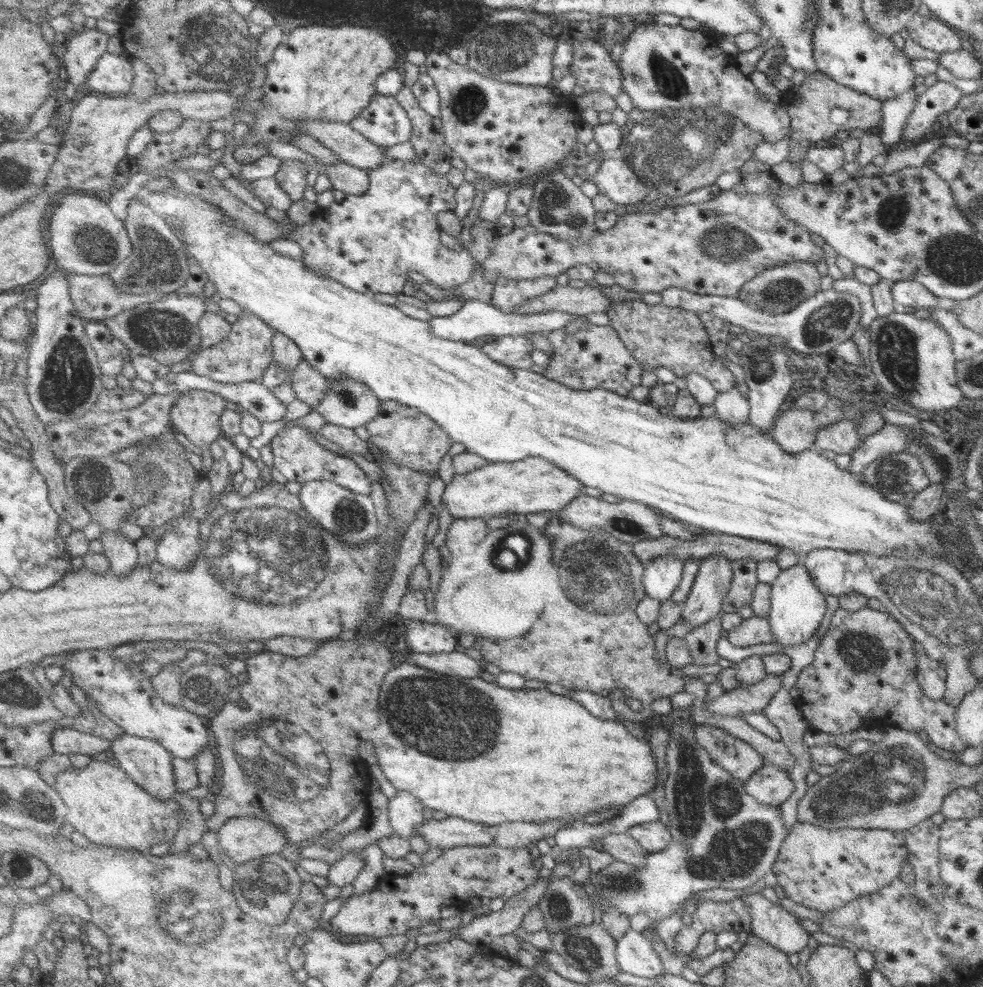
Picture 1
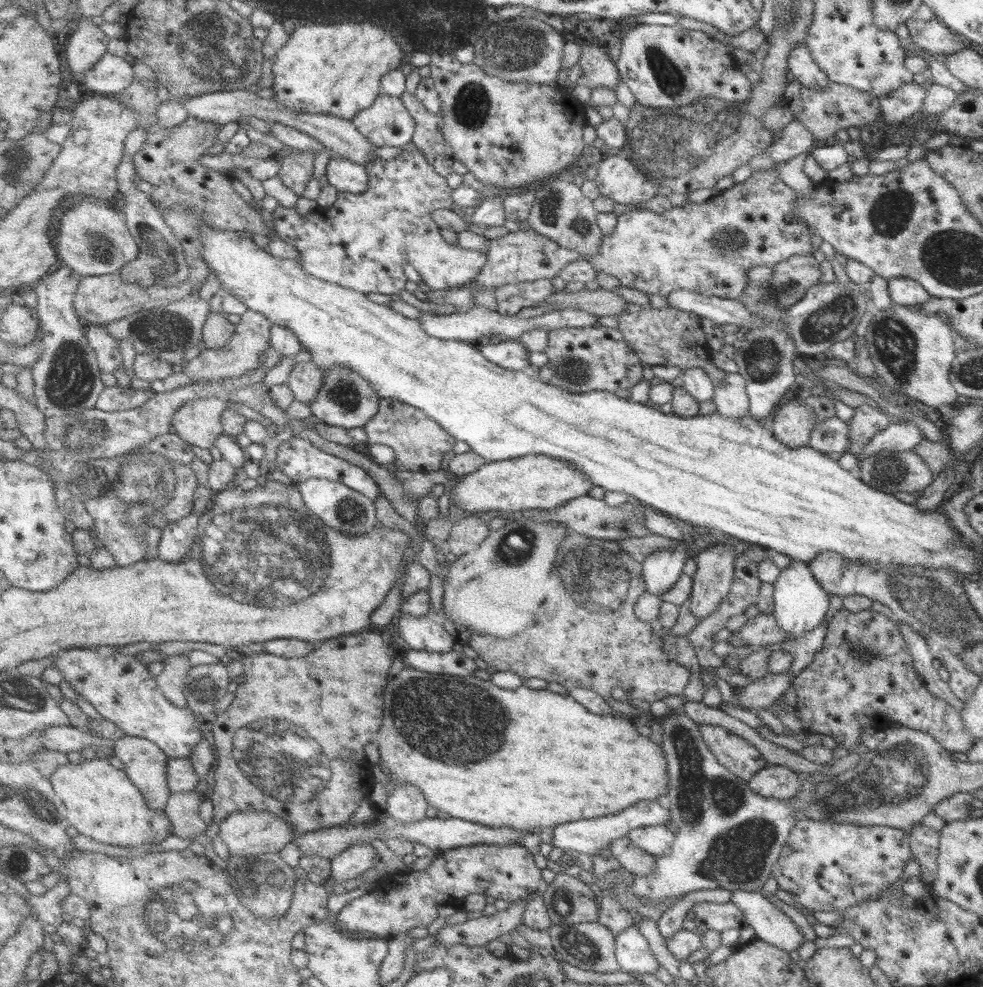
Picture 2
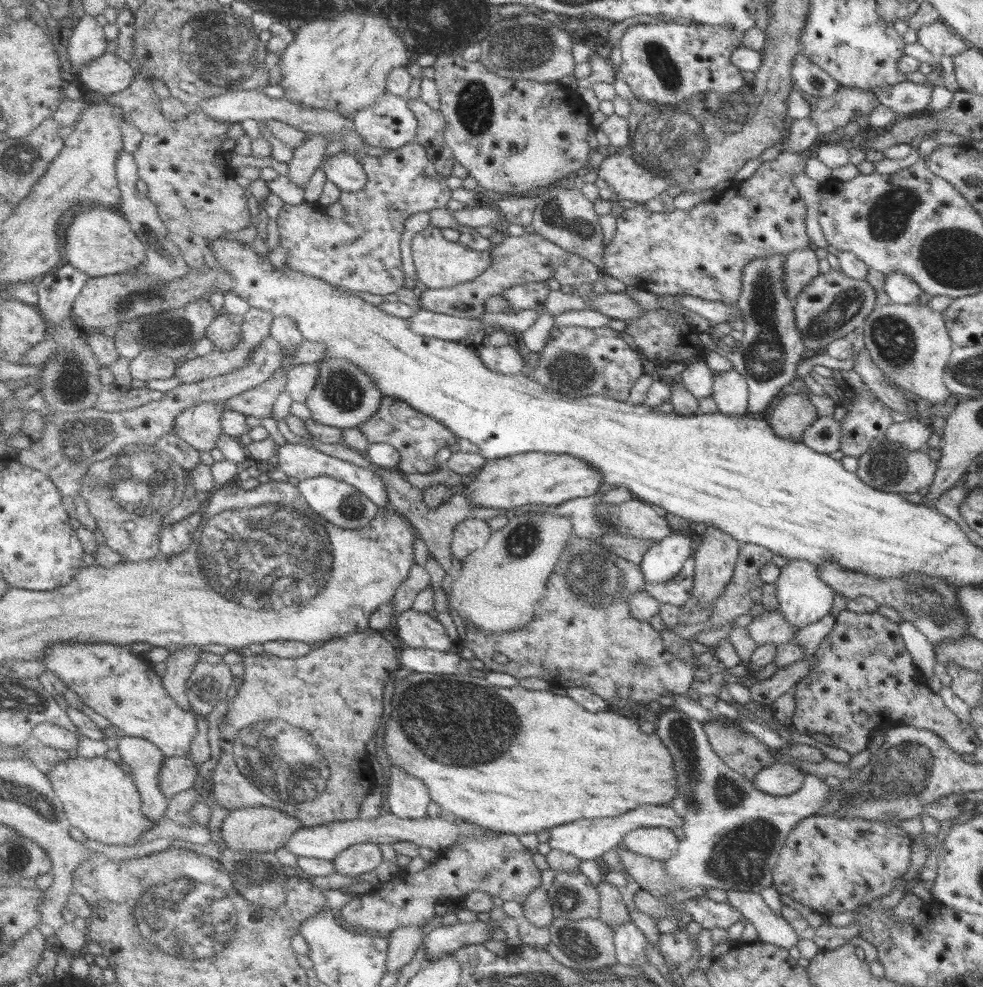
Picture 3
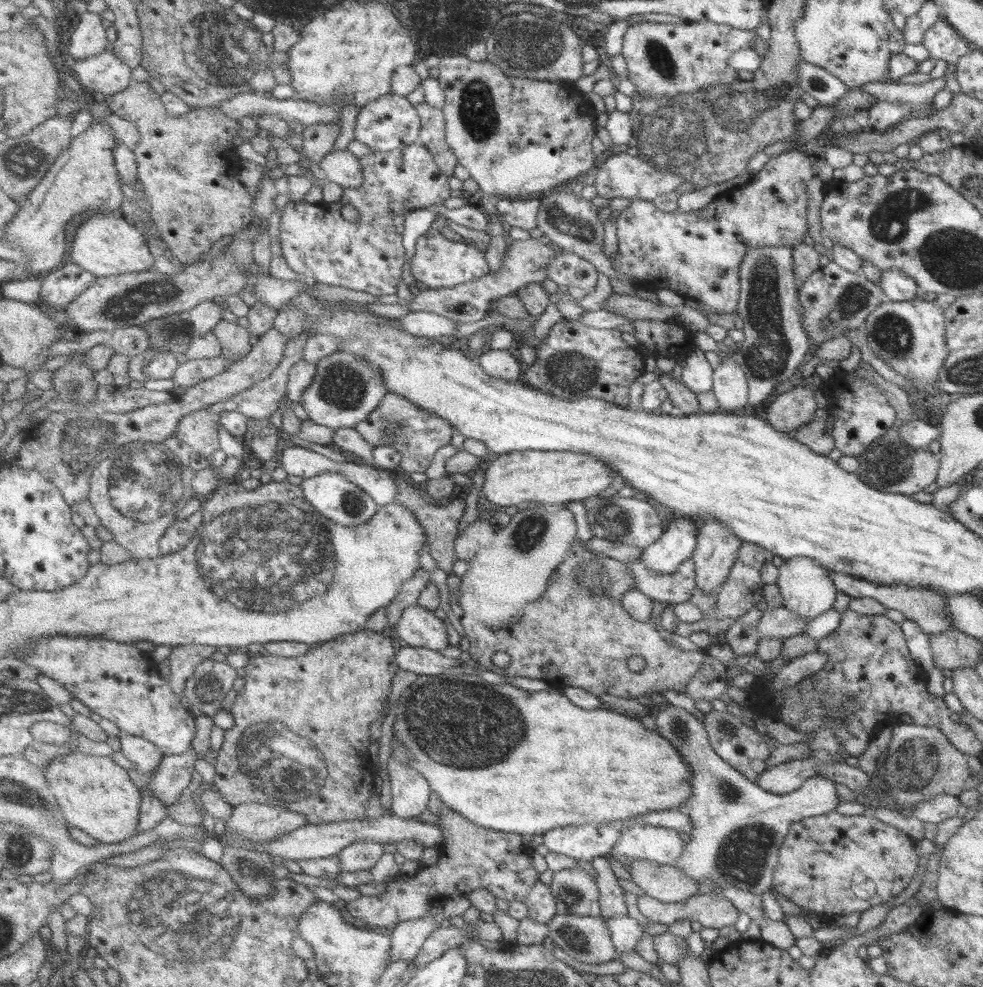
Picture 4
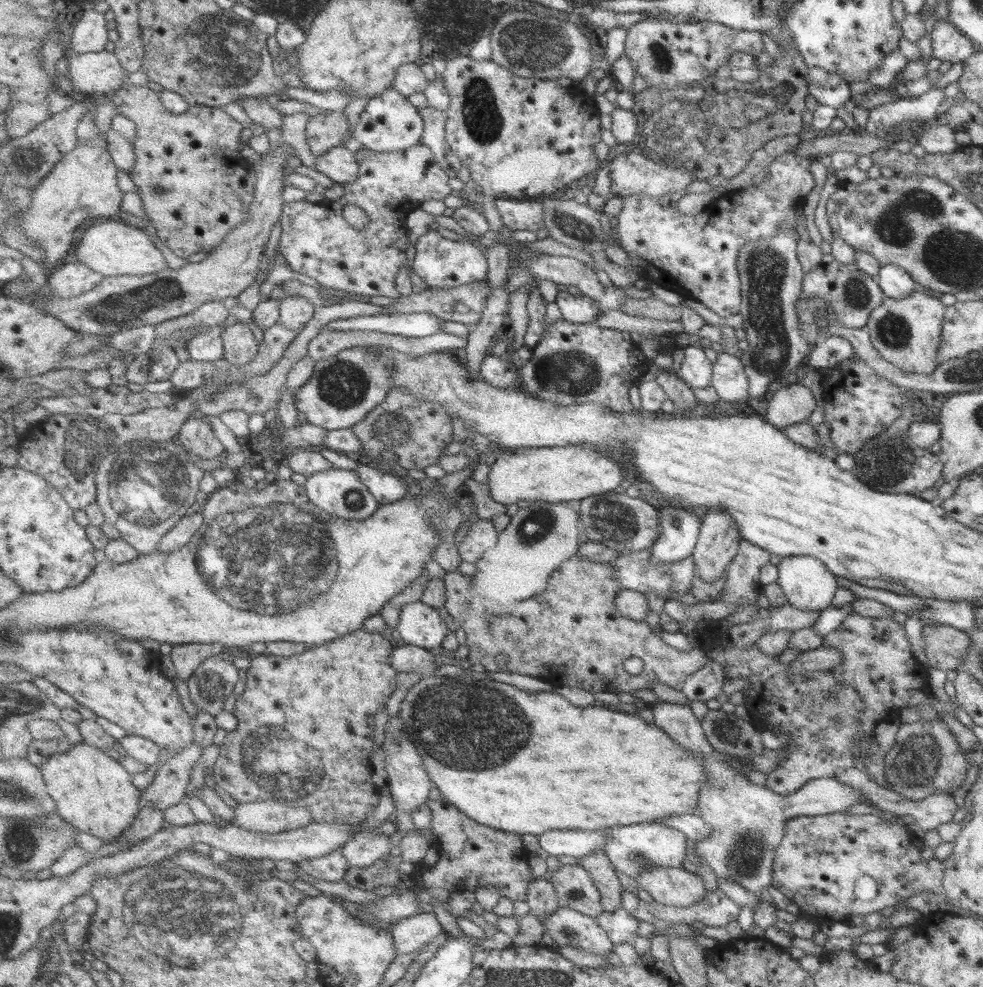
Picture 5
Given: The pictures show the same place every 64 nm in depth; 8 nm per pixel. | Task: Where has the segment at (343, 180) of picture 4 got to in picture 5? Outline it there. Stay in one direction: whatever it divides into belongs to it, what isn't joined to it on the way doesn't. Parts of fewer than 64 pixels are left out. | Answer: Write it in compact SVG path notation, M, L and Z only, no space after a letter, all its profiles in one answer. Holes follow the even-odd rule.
M343 145L332 148L328 154L320 156L316 161L317 170L334 183L344 186L354 184L362 176L362 166L357 158L357 152L352 152Z

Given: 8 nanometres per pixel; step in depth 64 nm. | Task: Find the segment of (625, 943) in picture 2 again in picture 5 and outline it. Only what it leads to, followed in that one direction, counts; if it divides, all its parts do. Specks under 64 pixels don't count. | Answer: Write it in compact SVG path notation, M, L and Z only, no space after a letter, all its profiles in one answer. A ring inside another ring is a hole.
M621 908L616 912L605 911L597 919L609 932L616 944L624 944L626 942L634 944L634 940L638 936L638 930L640 930L640 920L636 919L628 910Z

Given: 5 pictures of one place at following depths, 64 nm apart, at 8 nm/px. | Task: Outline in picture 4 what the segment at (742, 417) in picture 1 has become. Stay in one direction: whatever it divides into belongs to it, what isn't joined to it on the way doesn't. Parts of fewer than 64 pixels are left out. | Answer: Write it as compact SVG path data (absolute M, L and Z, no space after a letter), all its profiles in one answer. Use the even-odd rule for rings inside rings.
M722 358L722 363L713 370L711 391L721 412L743 410L748 401L749 384L740 365L731 358Z

